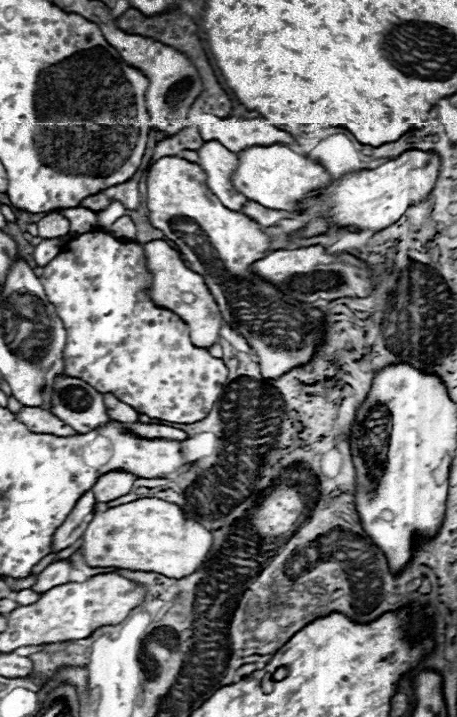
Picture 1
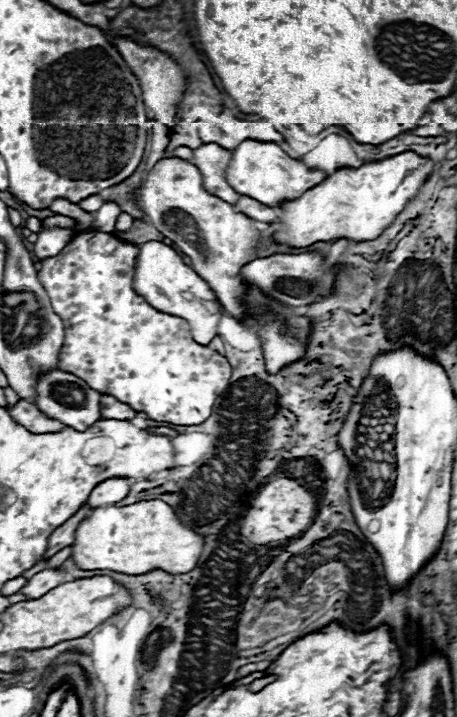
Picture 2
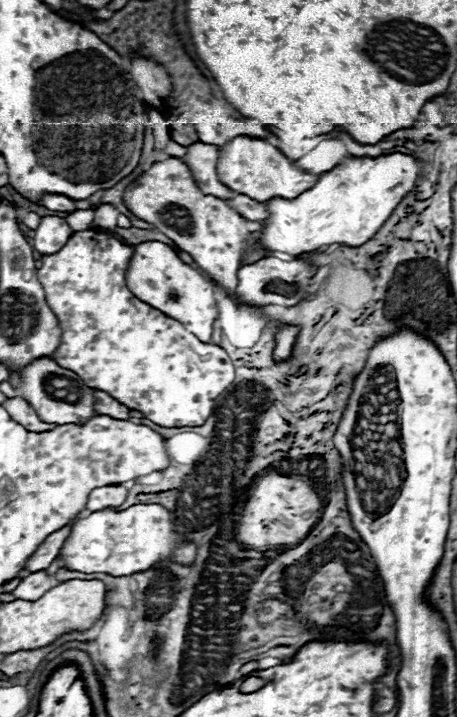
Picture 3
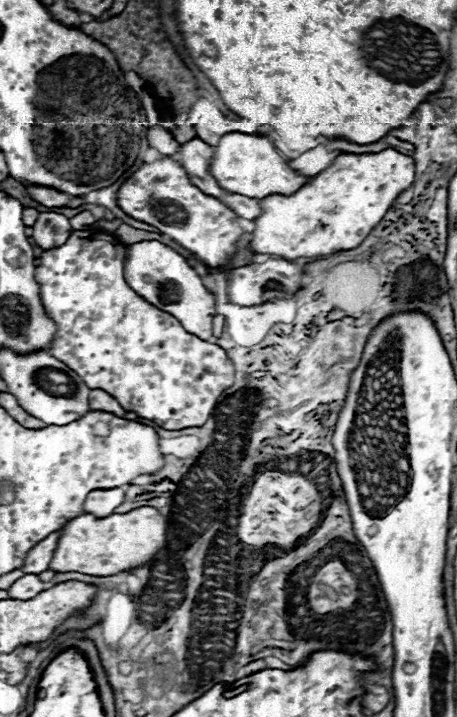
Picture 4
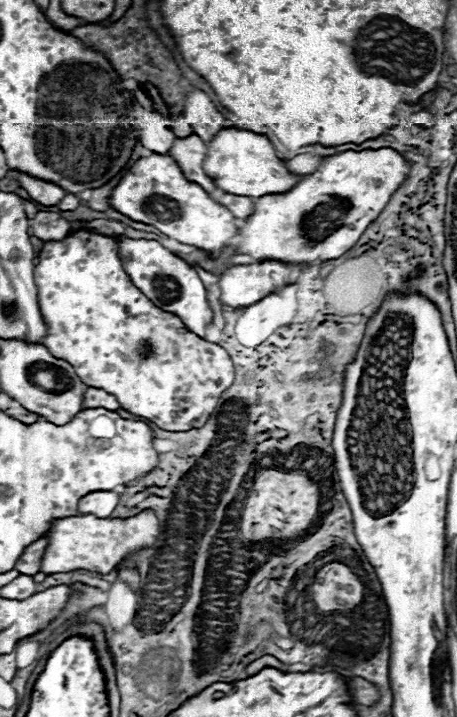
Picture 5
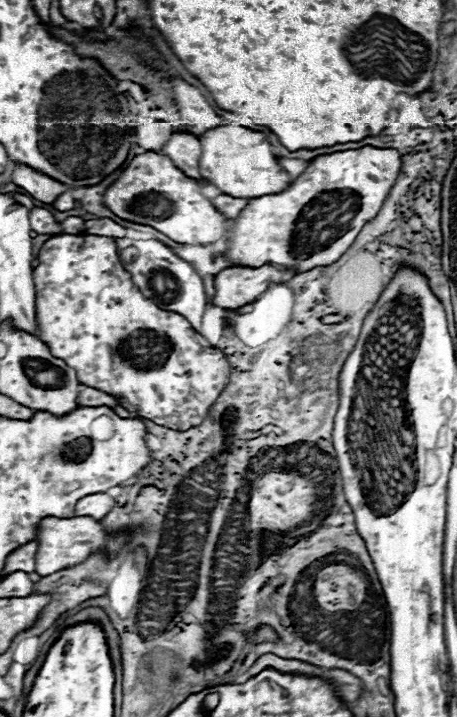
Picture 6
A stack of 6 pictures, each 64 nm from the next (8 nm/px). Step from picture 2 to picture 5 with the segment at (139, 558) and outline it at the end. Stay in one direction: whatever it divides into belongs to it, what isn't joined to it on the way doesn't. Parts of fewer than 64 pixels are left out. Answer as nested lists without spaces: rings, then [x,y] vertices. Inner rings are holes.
[[[144,510],[130,518],[96,518],[92,514],[70,516],[58,520],[50,534],[50,546],[42,560],[44,574],[70,572],[70,570],[90,570],[98,574],[112,572],[118,564],[132,558],[142,548],[152,548],[160,534],[160,522],[152,510]]]

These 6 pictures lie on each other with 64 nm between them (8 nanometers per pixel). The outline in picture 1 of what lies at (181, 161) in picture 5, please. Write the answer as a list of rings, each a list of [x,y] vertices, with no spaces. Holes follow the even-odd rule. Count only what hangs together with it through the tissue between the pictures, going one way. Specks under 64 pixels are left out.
[[[210,140],[202,148],[198,148],[198,164],[206,170],[206,184],[214,196],[228,208],[228,210],[242,210],[248,202],[244,194],[238,194],[232,186],[232,174],[238,168],[238,154],[226,150],[220,142]]]

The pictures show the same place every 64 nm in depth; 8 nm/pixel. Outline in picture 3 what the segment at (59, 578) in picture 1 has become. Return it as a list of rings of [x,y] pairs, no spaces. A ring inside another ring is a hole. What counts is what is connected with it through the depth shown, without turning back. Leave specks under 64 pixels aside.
[[[40,570],[40,572],[34,572],[28,578],[24,578],[12,594],[20,600],[38,600],[42,594],[46,594],[56,584],[58,582],[54,580],[54,576],[48,576],[46,570]]]

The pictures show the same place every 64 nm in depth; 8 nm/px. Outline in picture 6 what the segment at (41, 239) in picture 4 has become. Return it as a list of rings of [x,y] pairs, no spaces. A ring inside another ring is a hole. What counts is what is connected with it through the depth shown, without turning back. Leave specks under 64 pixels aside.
[[[32,208],[30,210],[30,226],[38,234],[48,234],[48,236],[60,236],[62,234],[60,222],[54,218],[54,214],[50,210],[44,210],[44,208]]]

